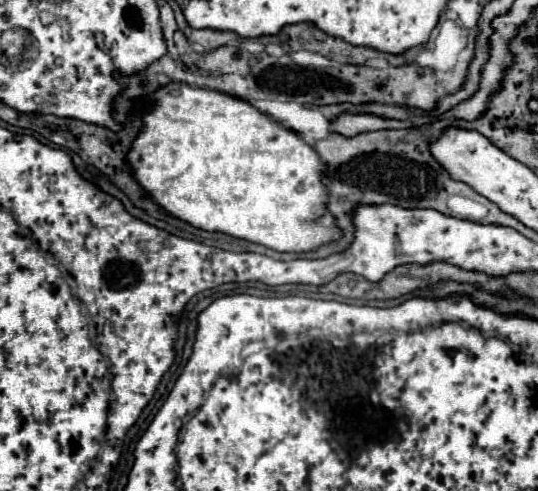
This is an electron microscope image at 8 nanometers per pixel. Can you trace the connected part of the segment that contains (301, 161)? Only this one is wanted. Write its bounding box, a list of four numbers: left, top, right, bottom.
[128,82,342,252]

